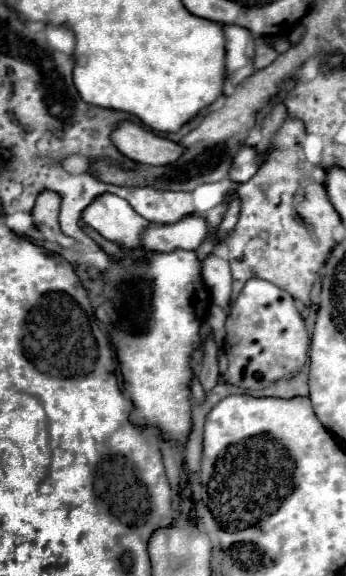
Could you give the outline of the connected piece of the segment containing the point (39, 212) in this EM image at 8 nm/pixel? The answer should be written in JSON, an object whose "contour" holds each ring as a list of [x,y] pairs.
{"contour":[[[43,192],[37,198],[37,204],[33,208],[33,220],[35,224],[45,224],[53,232],[59,234],[59,196],[55,192]]]}

